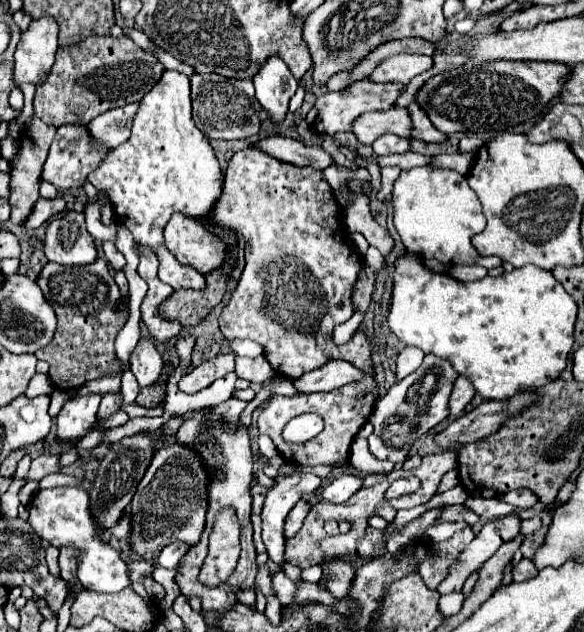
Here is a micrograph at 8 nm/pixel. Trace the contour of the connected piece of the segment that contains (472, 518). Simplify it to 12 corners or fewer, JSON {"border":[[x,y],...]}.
{"border":[[463,505],[443,507],[439,521],[465,521],[473,525],[479,517]]}

